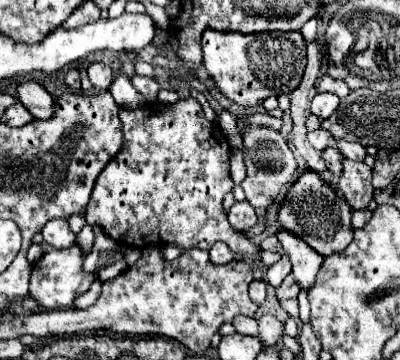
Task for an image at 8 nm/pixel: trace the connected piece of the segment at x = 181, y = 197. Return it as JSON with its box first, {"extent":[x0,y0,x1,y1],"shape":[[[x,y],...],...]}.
{"extent":[84,98,262,260],"shape":[[[196,98],[180,100],[176,104],[148,104],[138,110],[120,110],[124,144],[110,160],[108,168],[100,172],[88,208],[84,212],[88,224],[96,224],[120,246],[146,248],[160,244],[174,244],[184,250],[200,248],[210,250],[214,242],[224,242],[238,256],[254,256],[260,260],[262,248],[254,244],[244,232],[232,228],[226,220],[222,206],[224,194],[232,190],[234,182],[228,174],[230,144],[224,132],[206,120],[202,106]]]}

